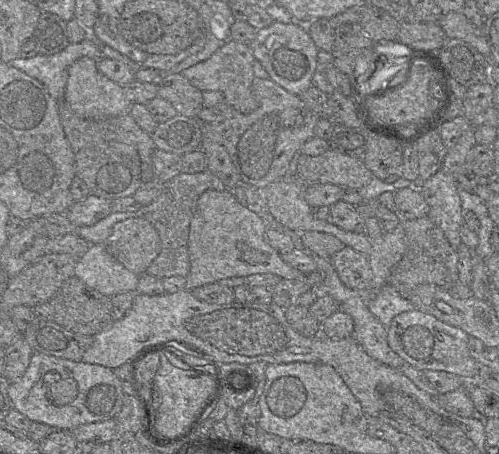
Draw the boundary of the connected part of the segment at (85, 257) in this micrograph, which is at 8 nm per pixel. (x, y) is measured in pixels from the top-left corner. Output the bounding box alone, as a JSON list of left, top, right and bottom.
[74,244,139,297]

